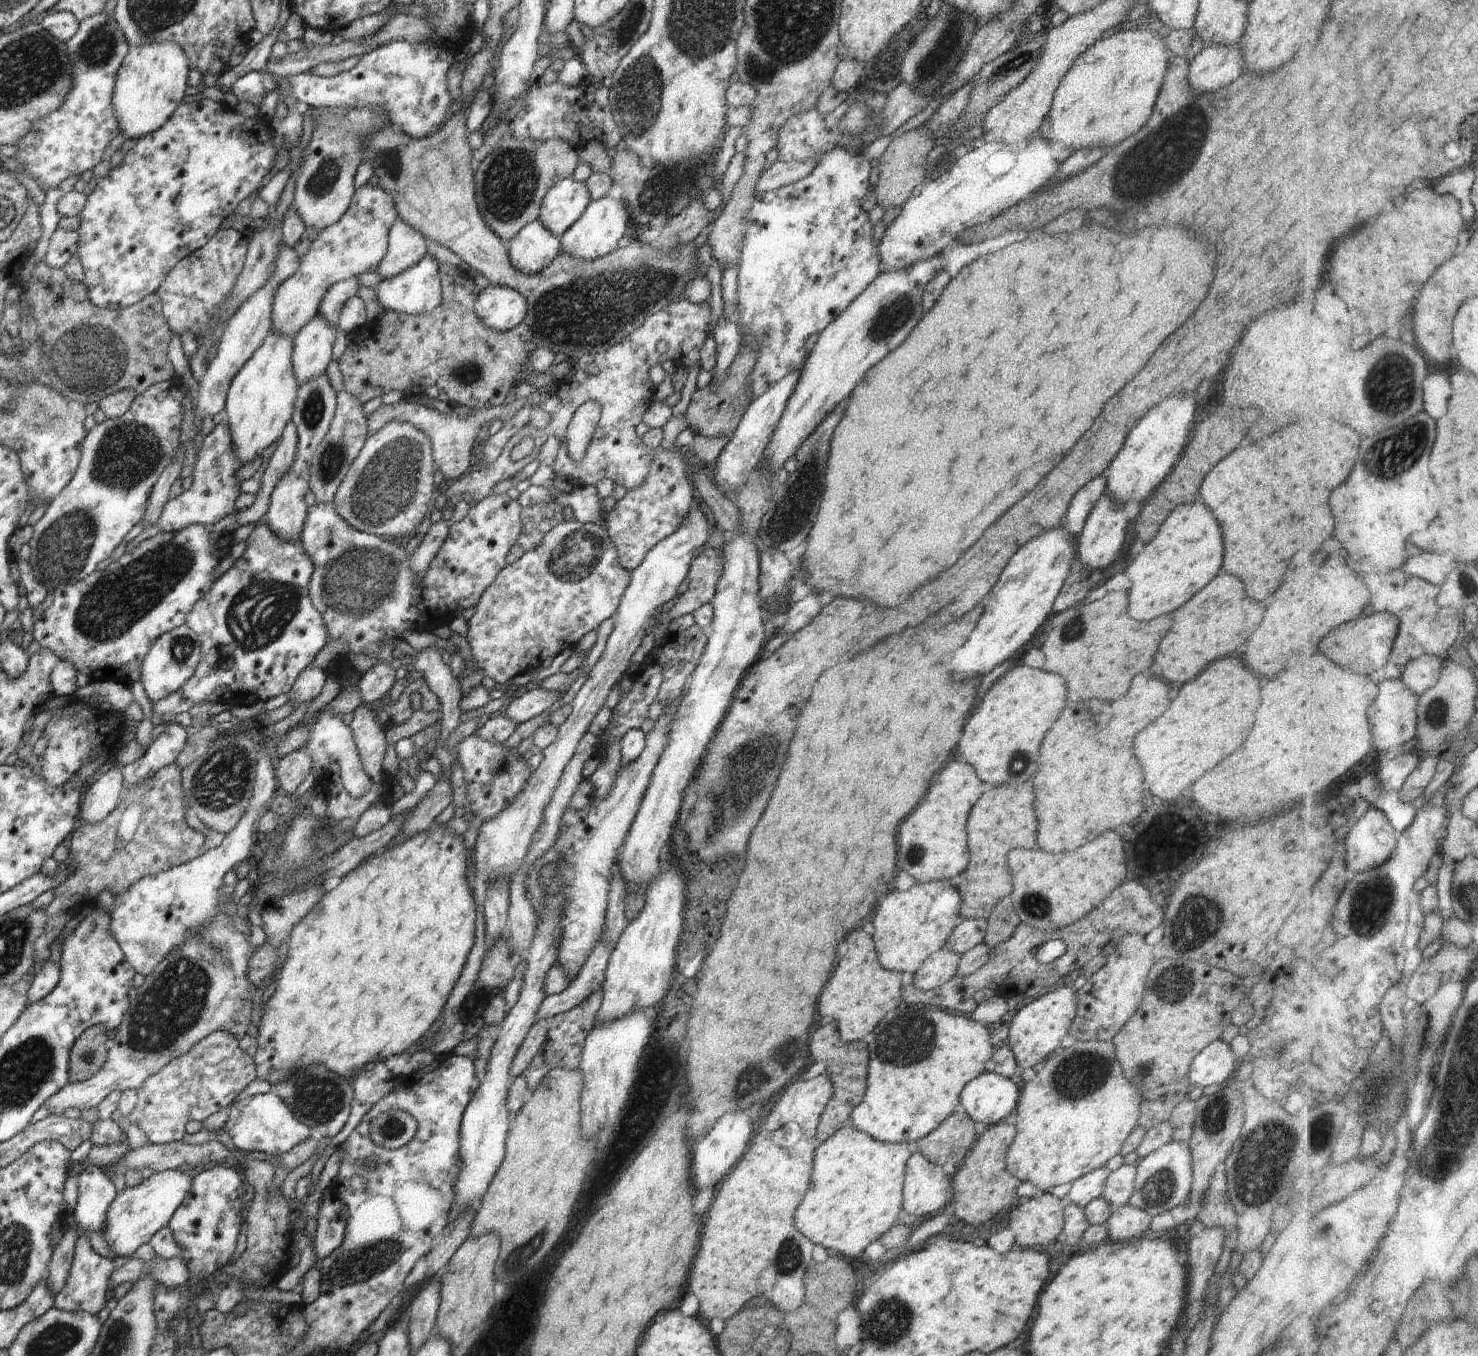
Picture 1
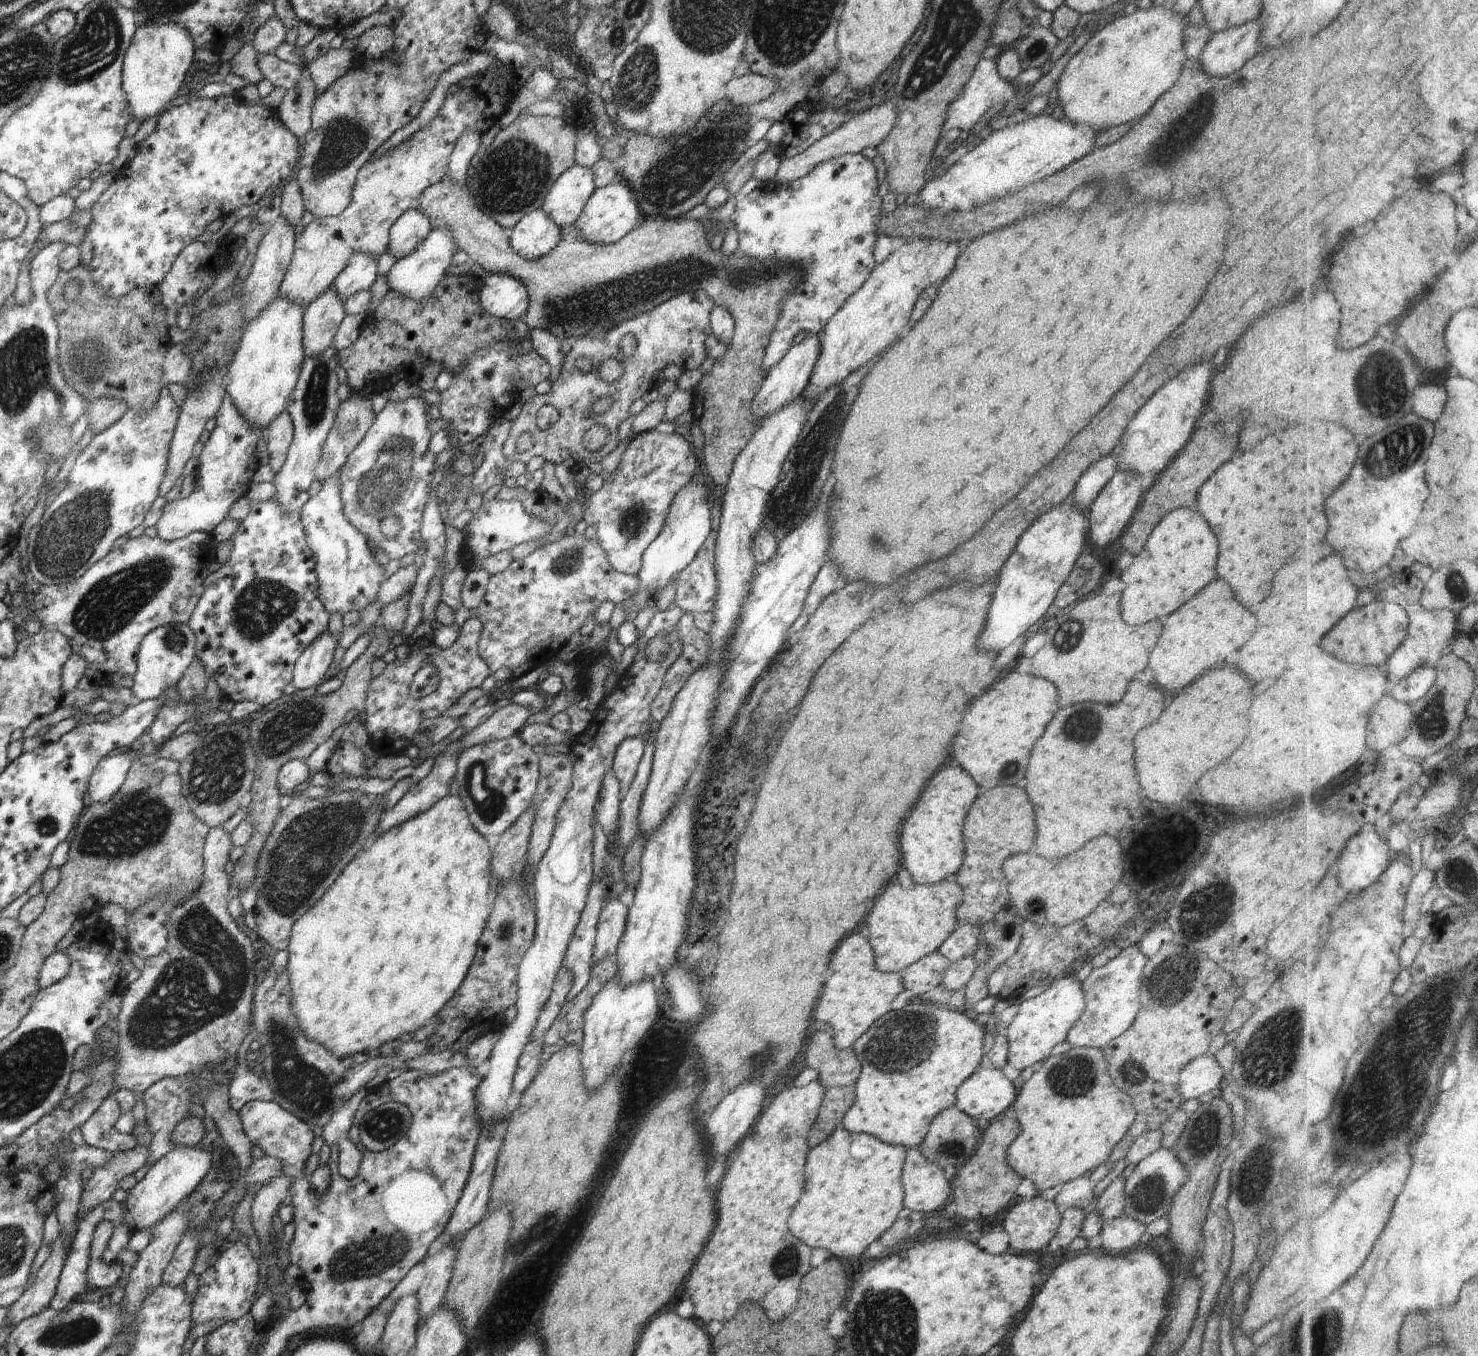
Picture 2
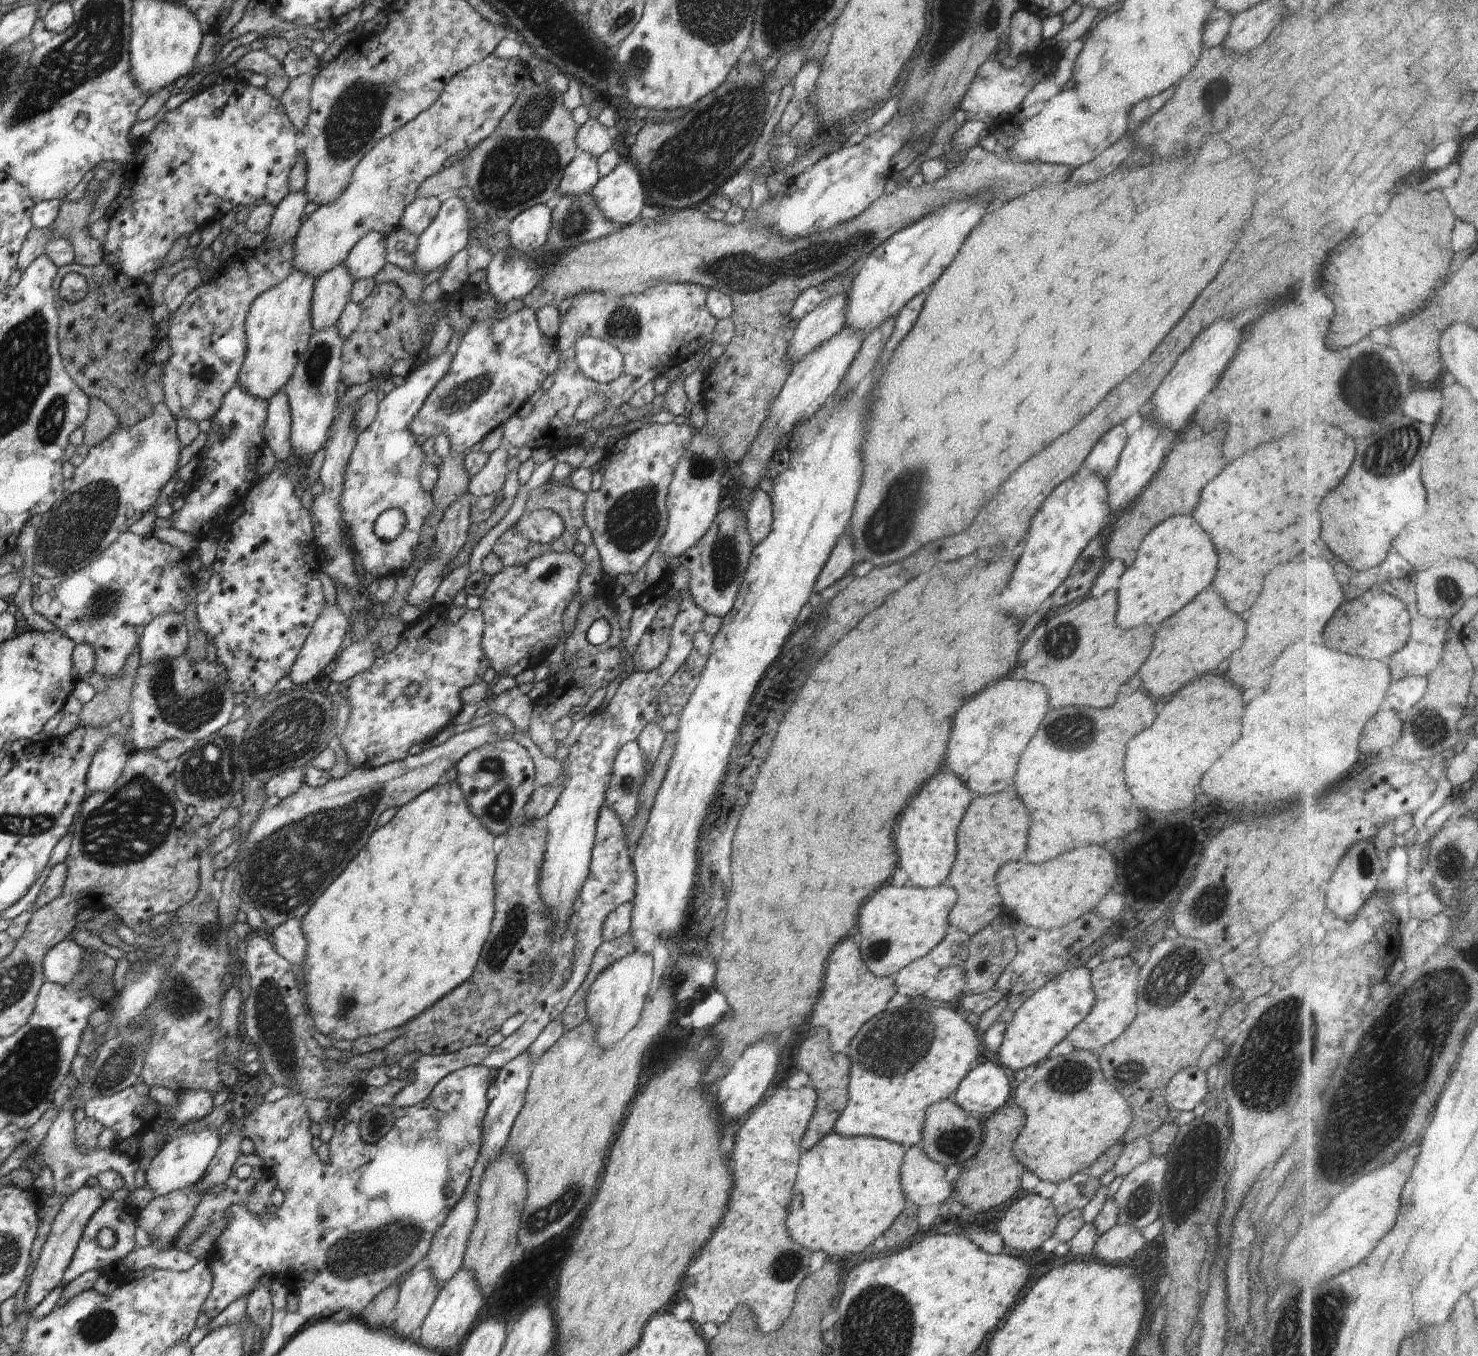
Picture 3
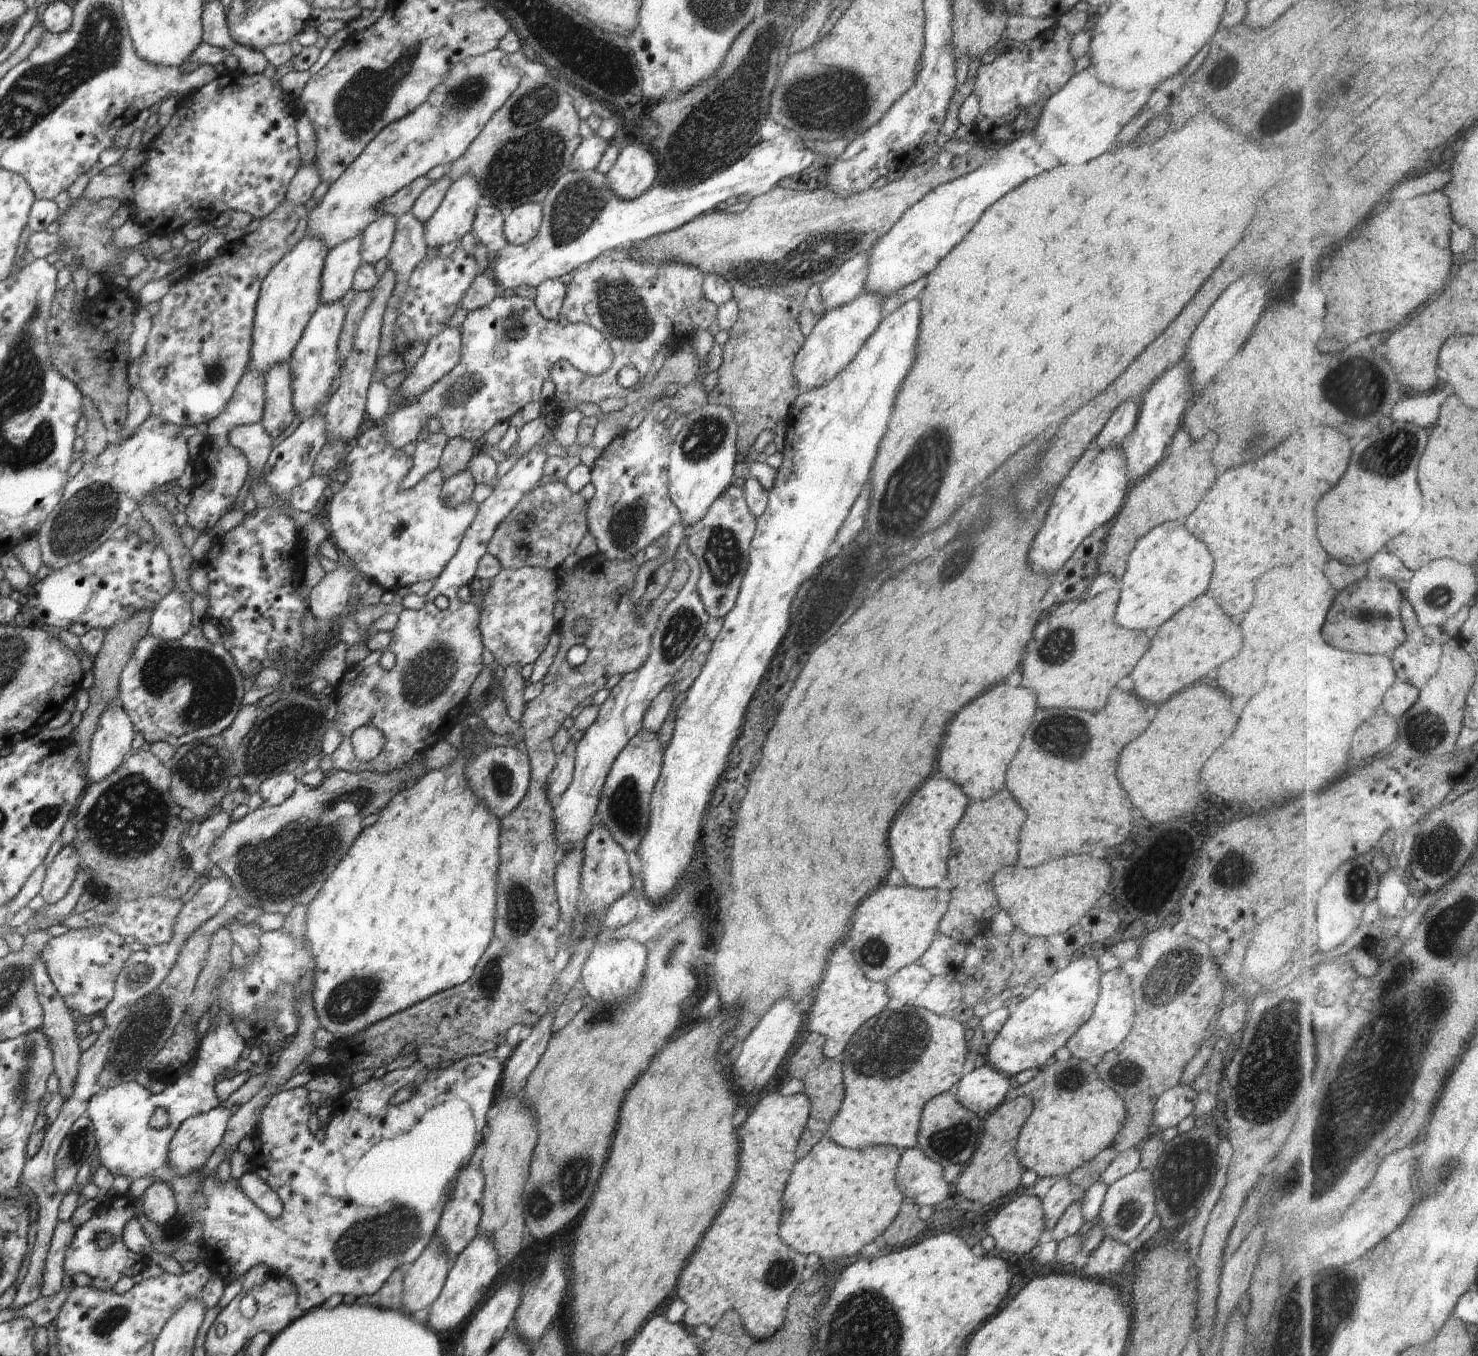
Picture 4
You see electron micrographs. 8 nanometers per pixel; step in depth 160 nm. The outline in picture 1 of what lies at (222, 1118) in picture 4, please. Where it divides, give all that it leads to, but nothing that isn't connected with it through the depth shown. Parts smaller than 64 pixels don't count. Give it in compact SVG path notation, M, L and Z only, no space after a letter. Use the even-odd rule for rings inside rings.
M180 1166L163 1172L154 1172L138 1187L127 1187L118 1192L112 1206L108 1208L106 1222L100 1230L116 1257L131 1257L142 1244L150 1243L150 1238L158 1230L168 1227L174 1212L182 1205L191 1190L193 1179L189 1170L188 1167Z

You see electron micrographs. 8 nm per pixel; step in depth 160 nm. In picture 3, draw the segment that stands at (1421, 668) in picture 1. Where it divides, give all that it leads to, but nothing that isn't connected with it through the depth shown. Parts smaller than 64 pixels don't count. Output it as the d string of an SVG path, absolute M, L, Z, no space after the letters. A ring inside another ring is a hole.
M1410 676L1404 680L1394 680L1388 692L1388 702L1398 712L1410 712L1428 692L1426 676Z

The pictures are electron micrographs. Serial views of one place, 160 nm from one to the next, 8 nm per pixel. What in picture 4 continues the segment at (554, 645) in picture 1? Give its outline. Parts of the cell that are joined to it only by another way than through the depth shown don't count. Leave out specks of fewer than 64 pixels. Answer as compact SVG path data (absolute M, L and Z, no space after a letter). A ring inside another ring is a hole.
M524 566L520 569L500 570L482 600L479 612L479 632L483 646L494 655L495 669L512 664L524 667L534 664L545 650L549 638L556 632L554 605L559 595L559 574L546 568Z

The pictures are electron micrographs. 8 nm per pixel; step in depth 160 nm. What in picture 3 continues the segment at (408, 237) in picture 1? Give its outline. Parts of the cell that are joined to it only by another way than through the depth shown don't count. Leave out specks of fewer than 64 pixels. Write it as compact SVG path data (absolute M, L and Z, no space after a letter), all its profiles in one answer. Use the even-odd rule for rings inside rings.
M436 196L431 198L417 197L414 202L406 208L400 220L399 227L420 237L420 234L432 224L434 218L438 215L442 199L443 198Z

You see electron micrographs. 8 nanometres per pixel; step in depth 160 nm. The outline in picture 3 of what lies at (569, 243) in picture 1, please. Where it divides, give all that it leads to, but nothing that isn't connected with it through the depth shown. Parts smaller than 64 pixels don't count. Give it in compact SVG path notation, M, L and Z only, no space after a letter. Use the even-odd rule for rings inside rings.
M623 158L611 174L600 178L592 190L592 198L604 218L626 227L641 217L644 200L644 182L636 162Z

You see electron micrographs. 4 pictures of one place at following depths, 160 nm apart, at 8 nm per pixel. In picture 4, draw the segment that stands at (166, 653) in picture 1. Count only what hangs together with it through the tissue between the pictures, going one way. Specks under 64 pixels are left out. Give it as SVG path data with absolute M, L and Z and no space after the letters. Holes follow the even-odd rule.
M174 584L174 590L168 592L153 610L149 634L164 641L179 640L185 636L192 628L190 596Z

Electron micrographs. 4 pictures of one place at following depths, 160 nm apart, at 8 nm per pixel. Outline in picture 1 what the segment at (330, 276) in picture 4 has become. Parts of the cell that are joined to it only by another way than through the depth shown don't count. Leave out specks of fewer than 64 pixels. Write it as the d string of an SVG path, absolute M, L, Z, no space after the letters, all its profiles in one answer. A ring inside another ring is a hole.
M320 314L300 328L293 339L292 365L299 386L327 372L339 328L332 328Z

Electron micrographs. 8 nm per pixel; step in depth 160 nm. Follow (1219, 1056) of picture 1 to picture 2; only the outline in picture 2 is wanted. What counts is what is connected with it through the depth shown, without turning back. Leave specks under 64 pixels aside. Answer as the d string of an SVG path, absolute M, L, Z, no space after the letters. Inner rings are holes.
M1203 1055L1192 1060L1179 1074L1178 1091L1183 1100L1198 1099L1220 1086L1223 1080L1222 1066L1215 1056Z

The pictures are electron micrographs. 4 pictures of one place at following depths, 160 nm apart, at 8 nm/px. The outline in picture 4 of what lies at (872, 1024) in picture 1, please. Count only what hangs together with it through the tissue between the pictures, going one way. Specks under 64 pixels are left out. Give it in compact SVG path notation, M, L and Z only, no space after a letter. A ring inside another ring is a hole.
M839 942L831 950L823 979L817 984L813 996L807 1003L805 1022L813 1036L826 1038L823 1056L837 1060L844 1052L846 1044L856 1034L856 1030L861 1028L864 1022L883 1012L888 1002L886 985L866 978L862 969L856 964L851 949Z

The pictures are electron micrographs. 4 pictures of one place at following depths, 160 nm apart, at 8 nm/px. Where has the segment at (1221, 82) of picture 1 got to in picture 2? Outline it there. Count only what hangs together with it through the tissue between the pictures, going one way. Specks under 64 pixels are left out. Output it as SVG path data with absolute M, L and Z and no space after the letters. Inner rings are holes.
M1254 20L1212 34L1197 62L1210 77L1230 77L1241 70L1260 48L1260 22Z

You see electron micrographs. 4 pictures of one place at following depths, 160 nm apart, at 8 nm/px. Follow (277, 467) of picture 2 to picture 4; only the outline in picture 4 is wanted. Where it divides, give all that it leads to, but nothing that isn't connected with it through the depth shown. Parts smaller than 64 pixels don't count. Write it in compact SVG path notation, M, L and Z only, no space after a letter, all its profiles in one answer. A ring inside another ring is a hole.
M278 362L264 374L264 411L260 424L272 438L278 438L292 424L292 374L289 362Z

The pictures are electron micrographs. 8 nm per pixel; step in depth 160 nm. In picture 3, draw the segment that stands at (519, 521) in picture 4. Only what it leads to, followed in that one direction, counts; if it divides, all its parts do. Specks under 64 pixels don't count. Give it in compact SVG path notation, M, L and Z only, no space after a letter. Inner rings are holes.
M553 480L546 482L546 484L540 486L540 488L536 488L529 493L524 510L525 513L533 513L534 511L540 511L543 509L552 510L552 512L562 520L564 526L564 532L562 532L560 538L555 542L546 544L546 546L540 546L540 544L536 544L536 546L534 546L534 544L526 542L526 544L528 544L528 550L526 550L526 552L520 552L522 556L512 556L512 552L504 552L504 546L512 546L514 542L522 540L522 538L520 538L520 534L516 534L516 532L514 532L514 528L512 528L512 530L507 530L502 534L502 536L500 536L500 538L498 538L498 540L496 540L491 552L496 554L496 557L502 562L503 566L524 565L535 557L544 555L545 553L562 554L564 552L574 552L574 546L578 542L578 532L580 531L580 528L585 527L586 524L584 513L586 498L588 498L587 494L579 492L569 484L557 483Z

